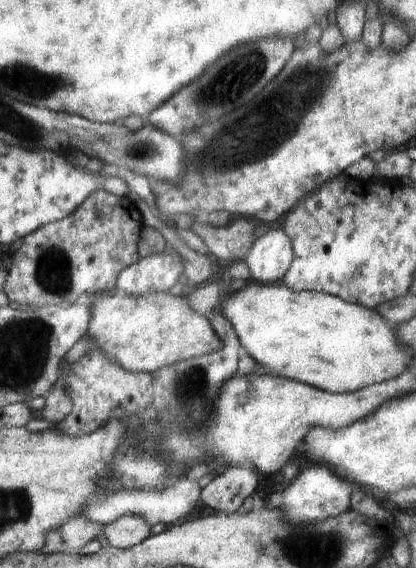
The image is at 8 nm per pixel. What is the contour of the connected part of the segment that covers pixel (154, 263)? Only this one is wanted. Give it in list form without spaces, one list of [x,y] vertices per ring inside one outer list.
[[[170,250],[160,255],[140,258],[139,262],[125,268],[116,283],[123,294],[145,296],[151,293],[169,293],[182,276],[180,257]]]

